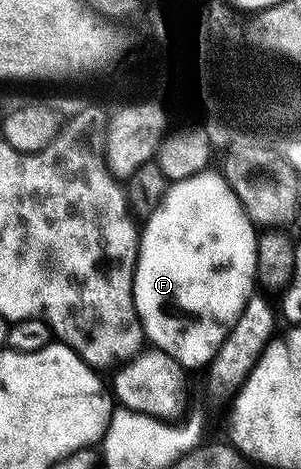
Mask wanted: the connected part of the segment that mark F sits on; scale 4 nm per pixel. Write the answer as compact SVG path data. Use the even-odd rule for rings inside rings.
M204 171L186 177L180 181L168 184L163 198L150 210L151 218L147 221L147 226L142 226L139 239L139 258L135 264L135 282L133 283L133 295L135 296L135 306L139 321L143 325L143 336L154 348L165 351L177 363L181 363L184 369L194 371L202 370L210 365L212 359L217 355L225 335L229 335L231 326L237 323L241 311L245 311L245 305L256 292L257 282L255 279L255 268L257 267L257 229L247 216L243 205L239 202L237 195L231 189L229 183L223 177L222 172Z

